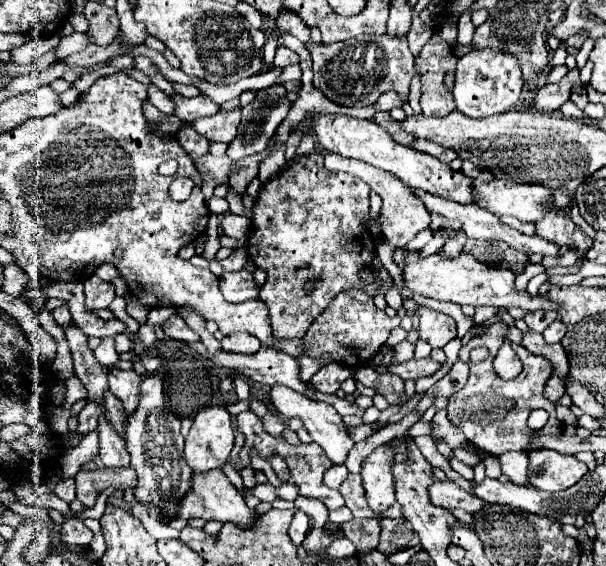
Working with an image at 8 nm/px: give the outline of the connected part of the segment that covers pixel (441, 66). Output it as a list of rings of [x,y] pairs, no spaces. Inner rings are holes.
[[[436,34],[422,48],[416,64],[422,72],[420,106],[426,116],[448,116],[456,110],[454,98],[444,86],[444,76],[448,70],[454,70],[456,62],[458,58],[452,54],[450,44]]]

